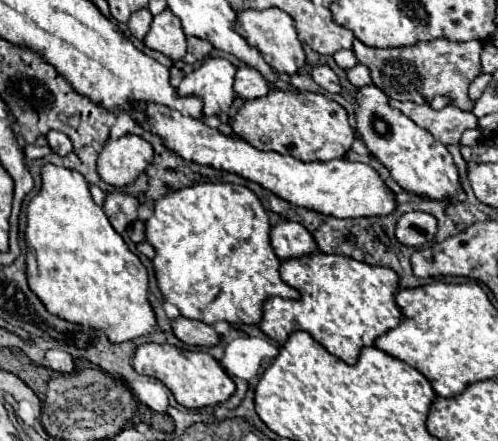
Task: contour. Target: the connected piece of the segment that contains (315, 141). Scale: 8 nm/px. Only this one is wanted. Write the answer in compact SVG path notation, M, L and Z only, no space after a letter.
M272 88L264 98L244 102L232 120L232 130L258 150L290 154L302 162L344 158L354 142L354 130L348 124L348 114L338 102L322 94L298 90L284 92L278 88Z

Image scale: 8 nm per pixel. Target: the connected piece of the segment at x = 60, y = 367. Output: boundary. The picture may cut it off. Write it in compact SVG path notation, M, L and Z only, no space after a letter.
M52 348L46 352L46 360L48 360L48 368L50 370L56 370L60 374L72 374L72 370L76 368L74 364L74 358L64 352L64 350L58 350L58 348Z

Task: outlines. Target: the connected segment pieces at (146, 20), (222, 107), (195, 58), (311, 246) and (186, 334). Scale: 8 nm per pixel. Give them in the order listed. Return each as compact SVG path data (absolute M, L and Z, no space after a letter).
M146 8L134 12L134 14L130 16L130 20L128 20L128 28L130 28L132 36L136 36L138 40L144 40L144 36L148 34L150 24L152 24L152 14L150 14L150 10L146 10Z
M210 58L200 68L190 72L188 76L184 76L180 86L176 88L176 92L182 98L184 96L198 96L202 100L204 116L218 116L218 114L226 112L232 106L232 102L234 102L234 90L232 90L234 74L236 74L236 68L228 60L224 60L224 58Z
M188 38L188 54L184 58L184 62L188 64L196 64L200 60L204 60L208 54L212 52L212 44L200 38Z
M282 222L270 232L274 252L280 260L300 258L306 254L314 254L318 250L312 234L298 222Z
M180 316L174 320L172 326L174 326L174 334L190 346L210 348L220 342L220 334L210 324L204 324L200 320L190 320L190 318Z

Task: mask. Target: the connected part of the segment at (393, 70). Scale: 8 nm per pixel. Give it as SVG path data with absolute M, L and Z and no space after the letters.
M354 40L354 54L360 64L370 68L374 84L388 94L388 98L410 100L416 104L430 102L436 96L448 96L450 104L460 110L472 110L474 102L468 98L470 82L480 74L480 54L482 44L478 40L470 42L450 42L432 40L418 42L410 48L370 48L360 40Z

